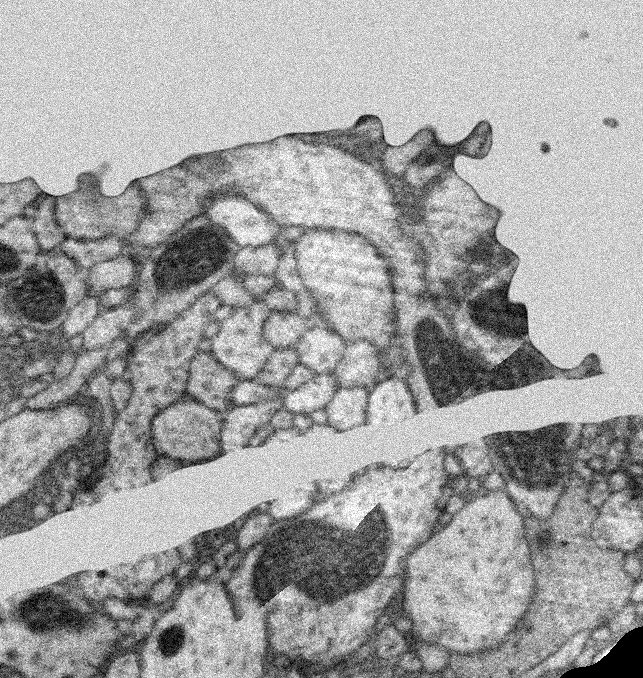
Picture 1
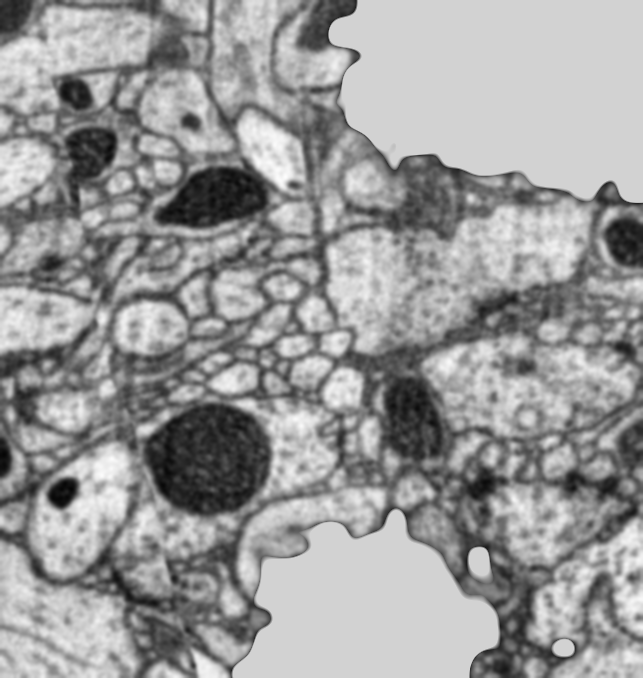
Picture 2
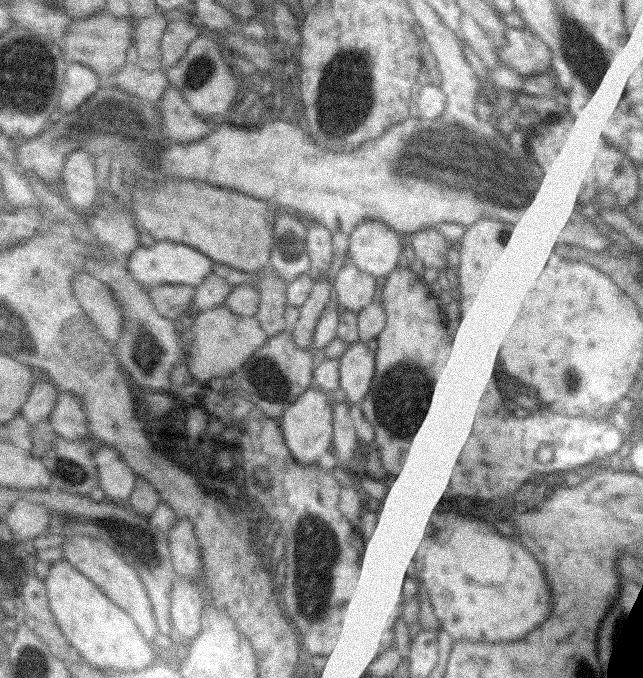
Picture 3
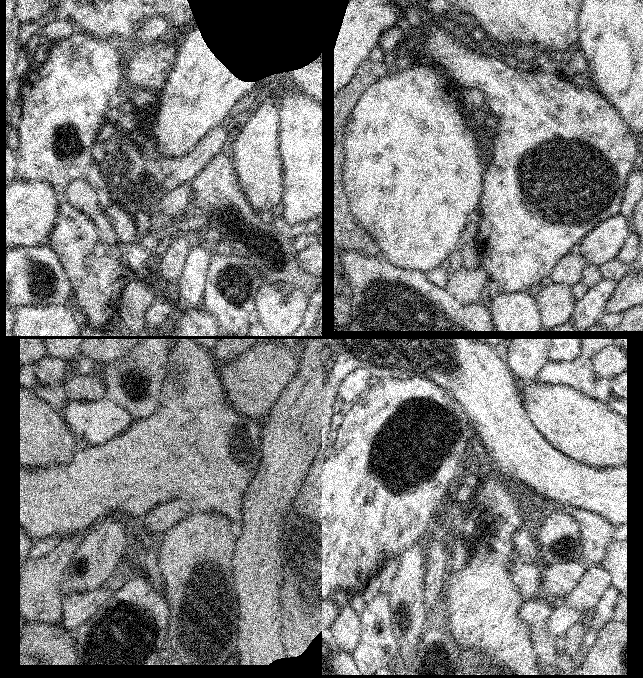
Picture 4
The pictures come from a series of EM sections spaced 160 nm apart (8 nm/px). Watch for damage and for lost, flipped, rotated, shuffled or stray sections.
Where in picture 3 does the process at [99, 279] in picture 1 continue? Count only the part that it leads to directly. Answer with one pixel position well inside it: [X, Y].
[69, 419]

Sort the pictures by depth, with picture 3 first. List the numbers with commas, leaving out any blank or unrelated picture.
3, 4, 1, 2

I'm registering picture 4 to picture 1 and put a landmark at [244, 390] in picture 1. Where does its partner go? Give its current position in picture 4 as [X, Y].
[10, 280]

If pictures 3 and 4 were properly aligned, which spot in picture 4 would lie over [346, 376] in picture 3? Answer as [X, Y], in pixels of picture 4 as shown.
[615, 238]

